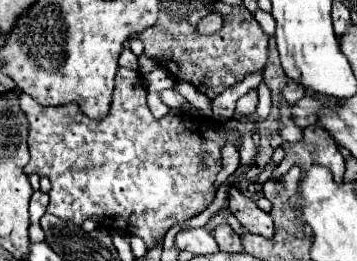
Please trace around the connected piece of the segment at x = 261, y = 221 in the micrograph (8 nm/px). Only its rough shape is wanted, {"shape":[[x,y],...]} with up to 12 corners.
{"shape":[[228,187],[228,209],[252,233],[272,237],[272,217]]}

